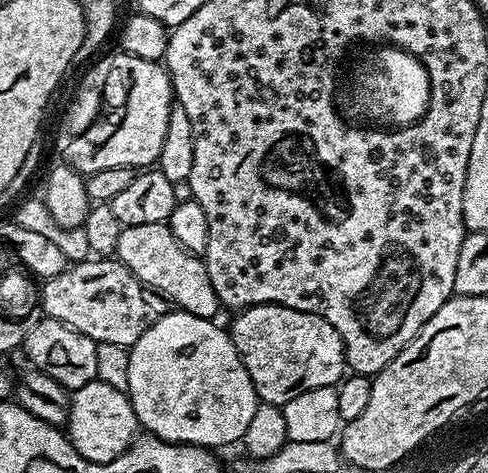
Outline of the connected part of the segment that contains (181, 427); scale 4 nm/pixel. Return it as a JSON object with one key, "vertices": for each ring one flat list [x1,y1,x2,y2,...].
{"vertices":[[168,310,131,345,126,393,131,397,135,417,150,435,159,436,171,444,196,444,202,448,220,450,226,444,238,445,245,430,249,430,249,421,261,401,230,335,224,329,222,332,217,325,215,320]]}

